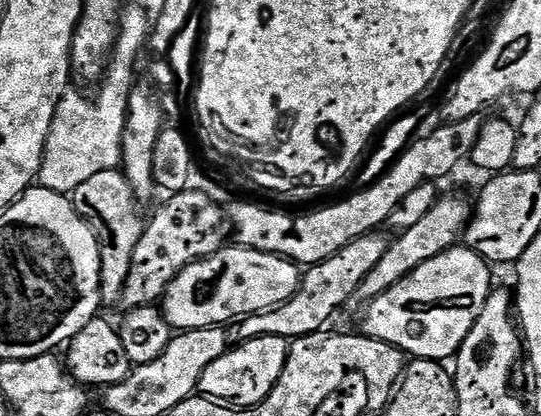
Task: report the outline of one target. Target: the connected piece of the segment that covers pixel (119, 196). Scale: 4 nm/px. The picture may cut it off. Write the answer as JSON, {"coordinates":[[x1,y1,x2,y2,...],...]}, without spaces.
{"coordinates":[[120,168,99,171,92,179,87,179,73,192,71,200,75,211,95,231,101,252,101,304,116,306,121,299,123,283,127,281,127,271,131,269,131,255,143,235,146,222,137,214,138,206]]}

